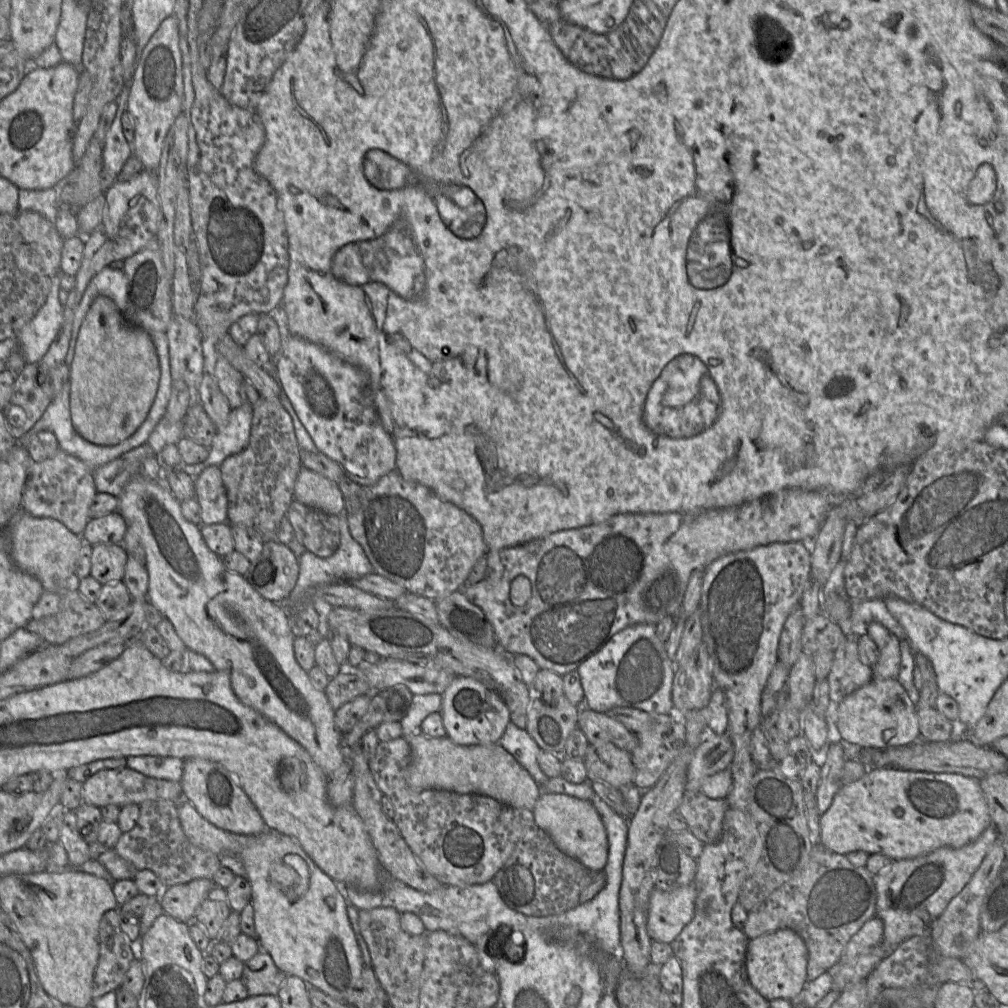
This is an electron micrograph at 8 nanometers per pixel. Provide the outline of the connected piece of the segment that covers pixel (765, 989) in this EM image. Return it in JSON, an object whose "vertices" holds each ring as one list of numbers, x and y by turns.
{"vertices":[[780,929,749,940,746,970,751,985,768,1001,800,998,807,984,808,950,803,939,790,929]]}

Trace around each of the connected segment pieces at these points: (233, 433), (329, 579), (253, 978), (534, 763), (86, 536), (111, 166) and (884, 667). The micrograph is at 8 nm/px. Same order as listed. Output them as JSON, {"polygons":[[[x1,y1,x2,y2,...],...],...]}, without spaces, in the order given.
{"polygons":[[[248,401,231,410,226,425,217,430,207,459,199,464,181,464,179,469,195,482,207,467,220,466,227,457,240,453,249,443,252,416,253,406]],[[346,515,339,516,340,545,330,557,321,558,305,550,299,557,299,576,296,585,285,600,288,614,300,610,310,602,310,593,314,588,326,584,346,582,373,572,373,567,361,546,353,539]],[[261,950,244,963,241,981,249,996,277,995,287,975,274,963,271,956]],[[511,721,508,723,498,744,509,752,525,768,536,783,543,788,549,779,538,763,540,751,543,751,526,729,520,729]],[[116,511,100,518,90,519,81,537,91,546,122,544,127,528,126,521]],[[124,83,124,88,117,99,118,109,115,119,103,144,103,166,116,176,121,172,128,158,134,154,133,144,127,142,121,123,122,114,127,111,129,93,130,83]],[[871,622,867,629,879,649,879,658,872,667,873,679,897,678,901,662,900,640,879,622]]]}

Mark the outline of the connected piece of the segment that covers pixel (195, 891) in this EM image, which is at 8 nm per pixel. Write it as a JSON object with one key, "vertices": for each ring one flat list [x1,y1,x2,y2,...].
{"vertices":[[207,878,173,885,164,889,159,902,164,913,178,921,191,923,202,902,214,886,216,885,213,879]]}

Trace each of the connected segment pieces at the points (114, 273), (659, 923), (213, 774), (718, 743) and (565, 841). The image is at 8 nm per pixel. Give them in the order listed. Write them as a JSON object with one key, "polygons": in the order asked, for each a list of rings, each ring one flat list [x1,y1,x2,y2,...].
{"polygons":[[[105,267,89,282,81,302,75,312,71,339,65,363,70,367,74,359,76,342,83,320,88,313,93,300,97,296,107,296,112,299,119,310,124,312,128,301,128,283,124,270]],[[693,884,673,891,653,889,647,922,652,941,672,944,693,919,696,896]],[[201,758,185,759,180,783,184,799,217,828,245,836,256,836,266,829,266,824,257,808,235,777,221,764]],[[707,728,707,737,695,749,688,765,685,790,701,790,703,781,729,768,733,757,734,746,728,733,718,735]],[[543,792,532,810,536,825,551,837,560,851,591,871,604,870,608,859,608,838,604,823,591,802,566,794]]]}

